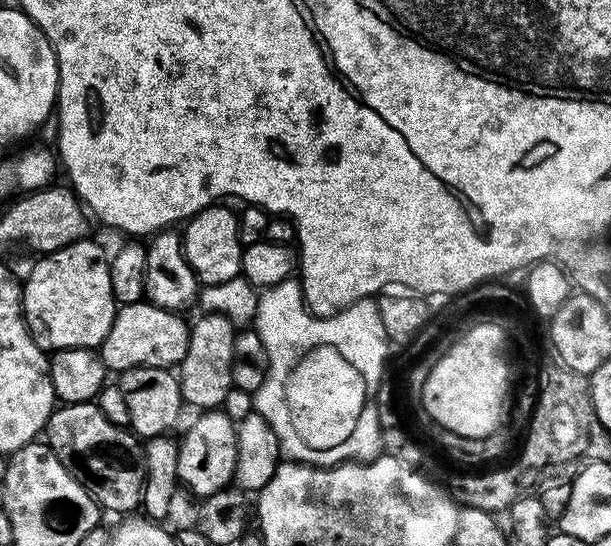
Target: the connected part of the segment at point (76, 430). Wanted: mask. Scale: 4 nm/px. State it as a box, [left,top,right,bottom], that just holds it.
[47,401,148,516]

